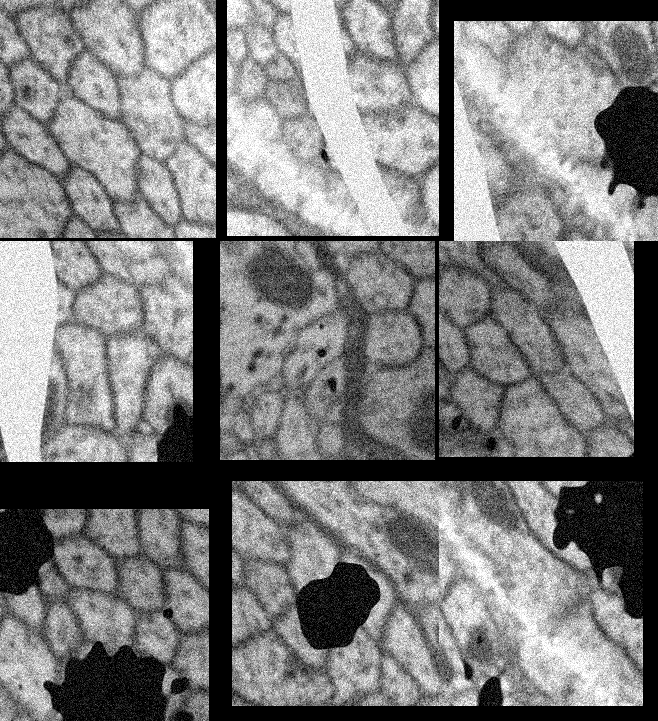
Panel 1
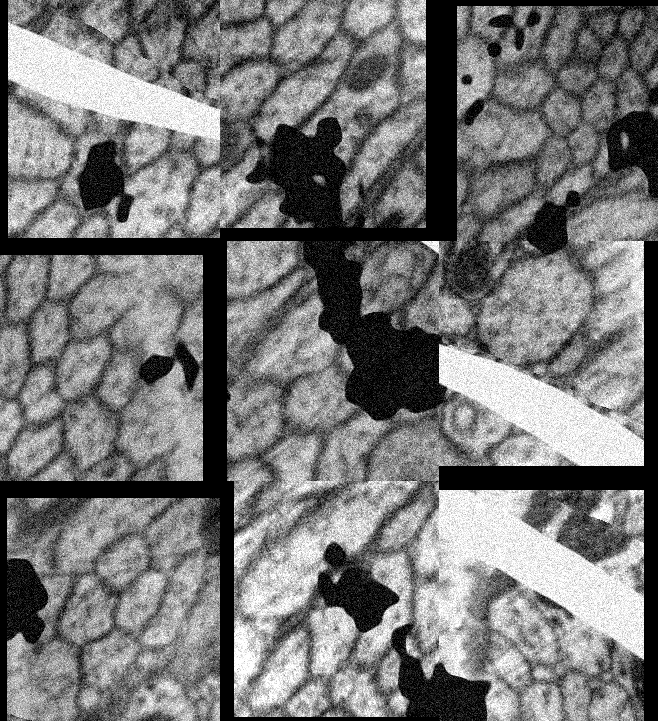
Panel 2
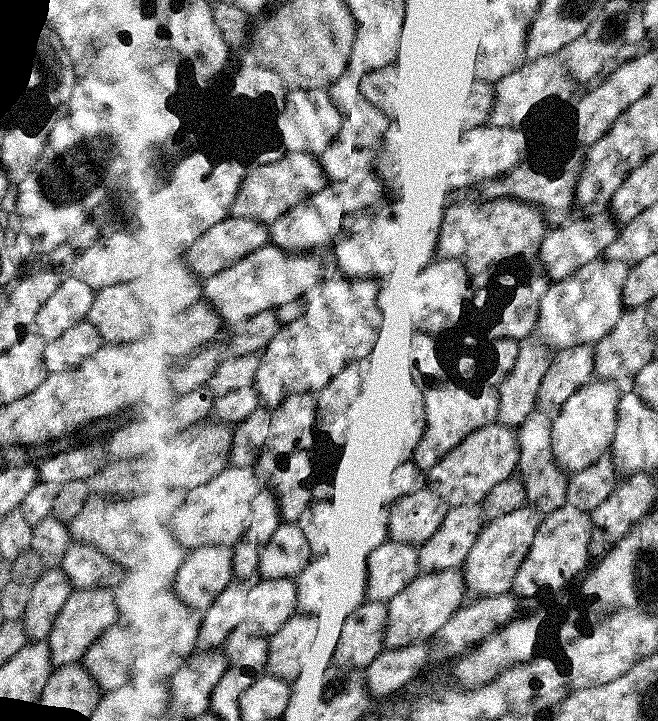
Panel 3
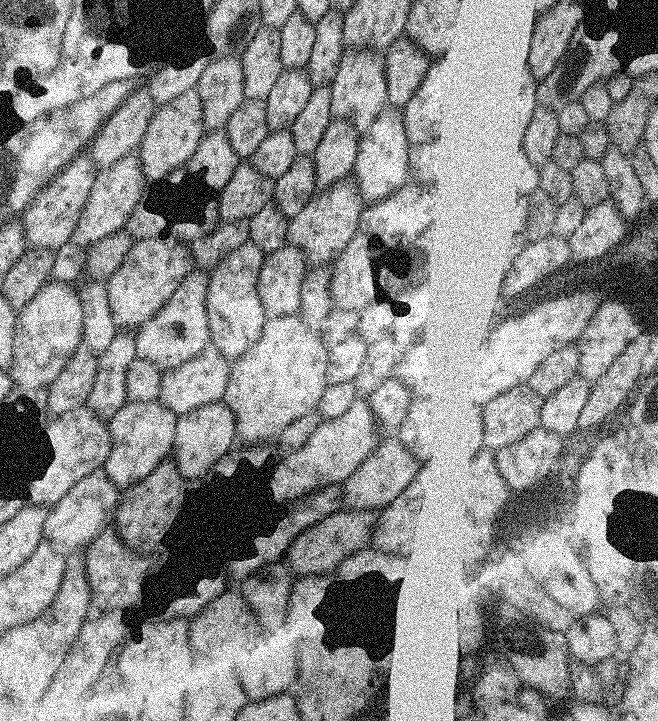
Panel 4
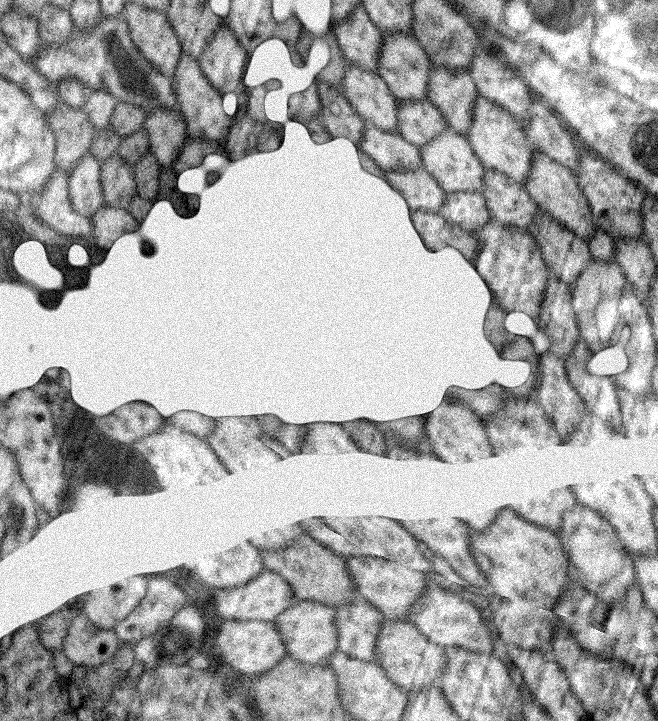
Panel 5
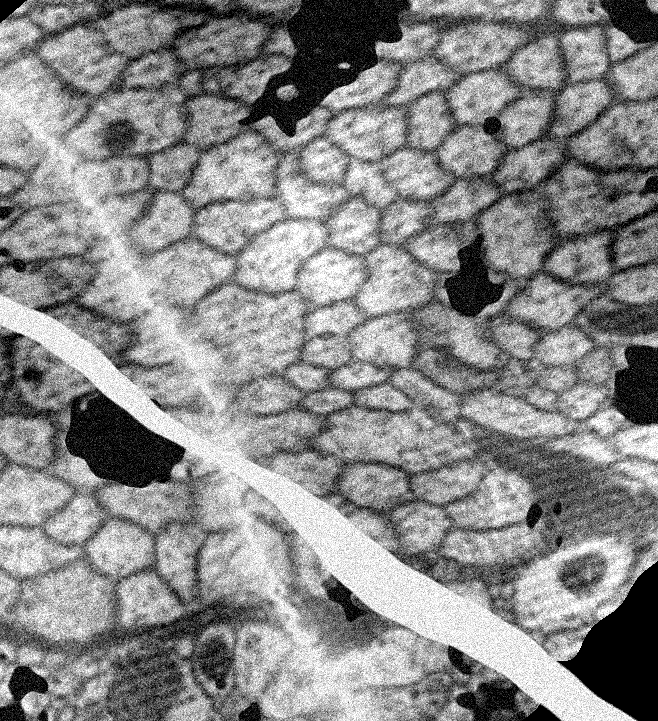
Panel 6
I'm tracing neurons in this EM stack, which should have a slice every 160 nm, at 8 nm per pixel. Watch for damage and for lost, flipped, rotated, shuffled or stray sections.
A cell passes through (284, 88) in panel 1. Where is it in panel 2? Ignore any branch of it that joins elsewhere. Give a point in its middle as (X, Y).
(577, 76)

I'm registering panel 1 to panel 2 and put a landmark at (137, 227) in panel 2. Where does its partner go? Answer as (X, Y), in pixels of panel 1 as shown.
(134, 191)

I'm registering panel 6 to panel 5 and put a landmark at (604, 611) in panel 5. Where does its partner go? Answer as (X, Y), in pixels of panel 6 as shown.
(2, 336)

